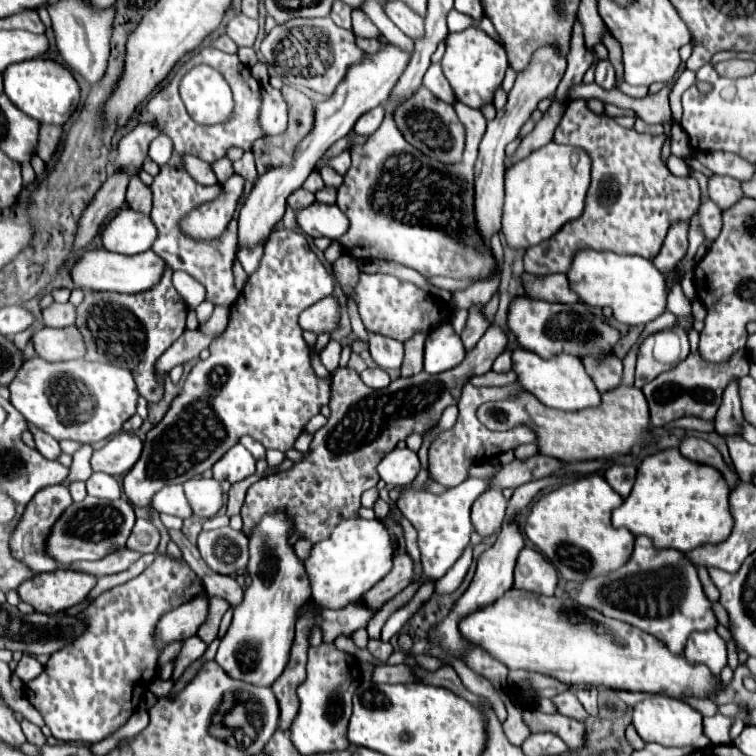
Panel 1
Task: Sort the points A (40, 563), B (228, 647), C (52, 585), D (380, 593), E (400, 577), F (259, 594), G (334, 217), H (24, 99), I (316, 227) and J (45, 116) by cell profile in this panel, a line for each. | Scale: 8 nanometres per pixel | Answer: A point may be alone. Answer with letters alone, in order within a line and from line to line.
A
B F
C
D E
G I
H J

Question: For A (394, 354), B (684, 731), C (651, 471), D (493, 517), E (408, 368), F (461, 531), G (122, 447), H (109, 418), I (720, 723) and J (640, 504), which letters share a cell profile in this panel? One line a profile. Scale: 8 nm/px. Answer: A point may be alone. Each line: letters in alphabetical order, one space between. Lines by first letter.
A
B
C J
D
E
F
G
H
I

